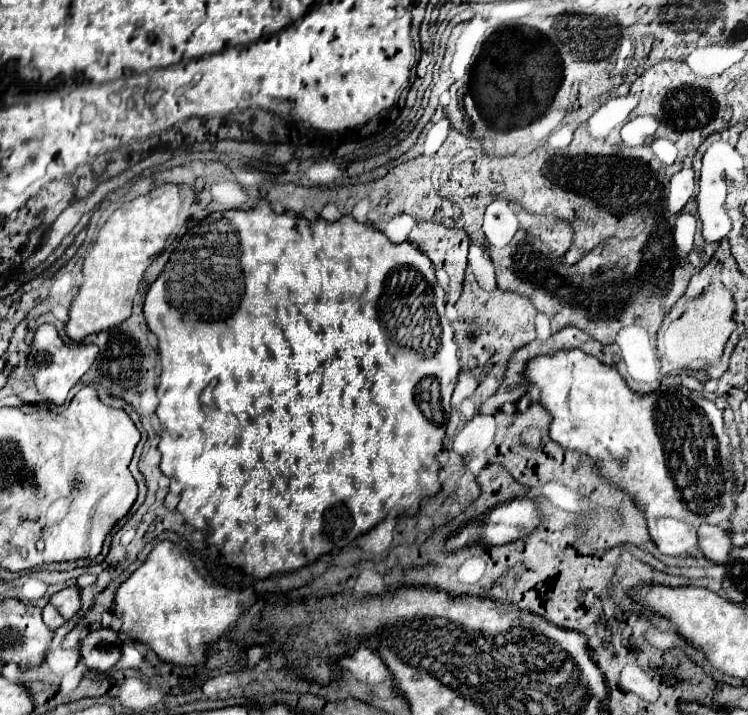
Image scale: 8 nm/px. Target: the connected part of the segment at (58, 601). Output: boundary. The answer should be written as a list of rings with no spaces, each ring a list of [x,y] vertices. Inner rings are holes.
[[[64,587],[56,595],[52,595],[50,603],[54,607],[58,607],[58,611],[60,611],[60,615],[64,619],[72,619],[82,607],[82,603],[80,603],[80,589],[78,587]]]

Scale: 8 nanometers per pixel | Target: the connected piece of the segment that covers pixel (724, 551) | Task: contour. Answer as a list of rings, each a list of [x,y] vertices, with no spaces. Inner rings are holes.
[[[700,525],[698,529],[698,547],[702,555],[714,563],[726,563],[732,549],[730,535],[718,525]]]

